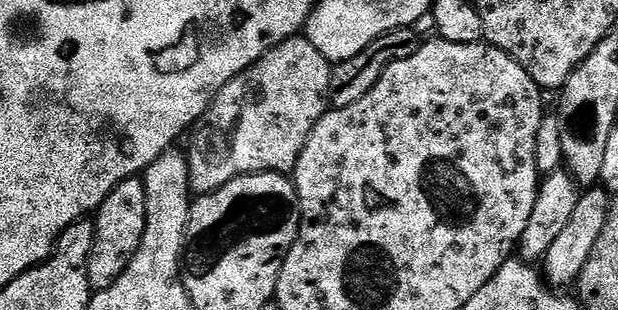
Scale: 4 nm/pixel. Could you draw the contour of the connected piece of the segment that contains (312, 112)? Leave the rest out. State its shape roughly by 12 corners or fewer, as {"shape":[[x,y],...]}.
{"shape":[[298,35],[187,134],[189,185],[292,174],[331,62]]}

